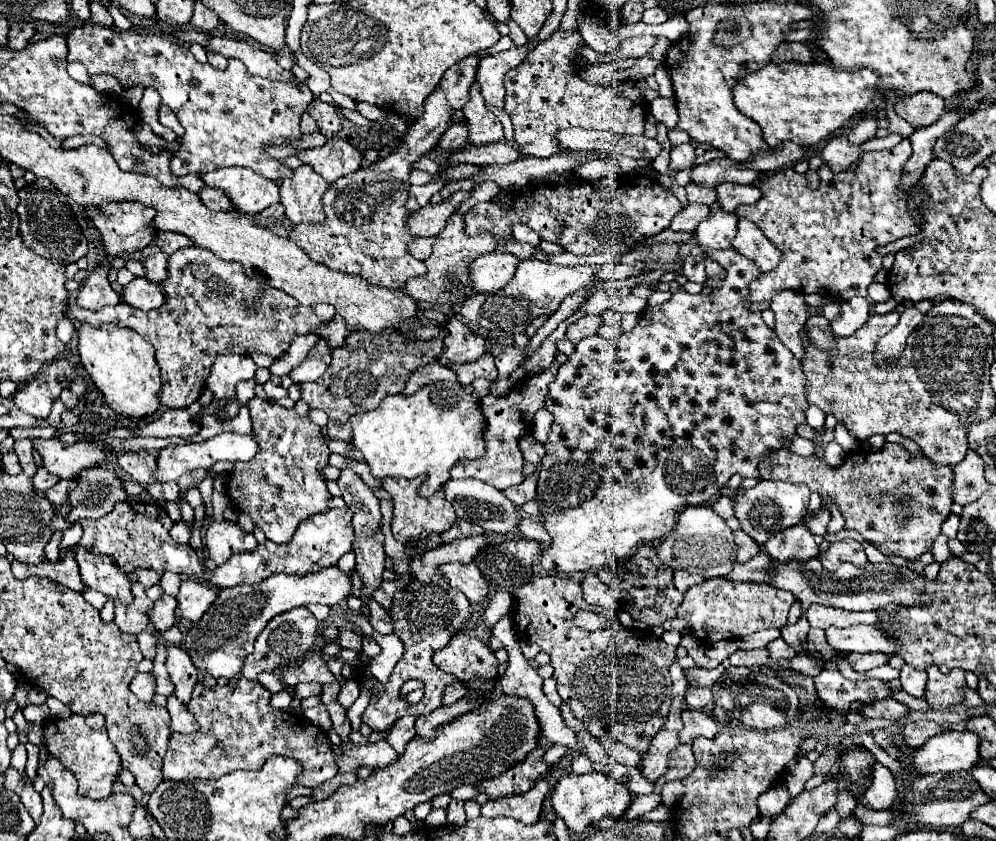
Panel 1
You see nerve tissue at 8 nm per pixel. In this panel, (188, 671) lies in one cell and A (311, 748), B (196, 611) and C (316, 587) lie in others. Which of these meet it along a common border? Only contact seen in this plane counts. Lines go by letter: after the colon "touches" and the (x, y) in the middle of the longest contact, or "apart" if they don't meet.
A: touches (191, 693)
B: apart
C: touches (189, 656)

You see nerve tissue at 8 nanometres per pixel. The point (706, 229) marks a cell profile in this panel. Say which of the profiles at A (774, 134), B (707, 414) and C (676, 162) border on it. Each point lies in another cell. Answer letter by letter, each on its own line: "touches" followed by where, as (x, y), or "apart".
A: apart
B: touches (717, 249)
C: apart

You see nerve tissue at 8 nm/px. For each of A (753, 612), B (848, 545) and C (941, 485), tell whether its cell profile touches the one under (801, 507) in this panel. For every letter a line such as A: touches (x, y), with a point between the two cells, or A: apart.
A: apart
B: apart
C: touches (788, 481)

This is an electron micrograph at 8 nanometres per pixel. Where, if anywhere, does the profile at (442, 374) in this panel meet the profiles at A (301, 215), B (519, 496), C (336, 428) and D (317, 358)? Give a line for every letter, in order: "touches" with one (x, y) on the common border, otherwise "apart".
A: apart
B: apart
C: touches (415, 371)
D: apart

